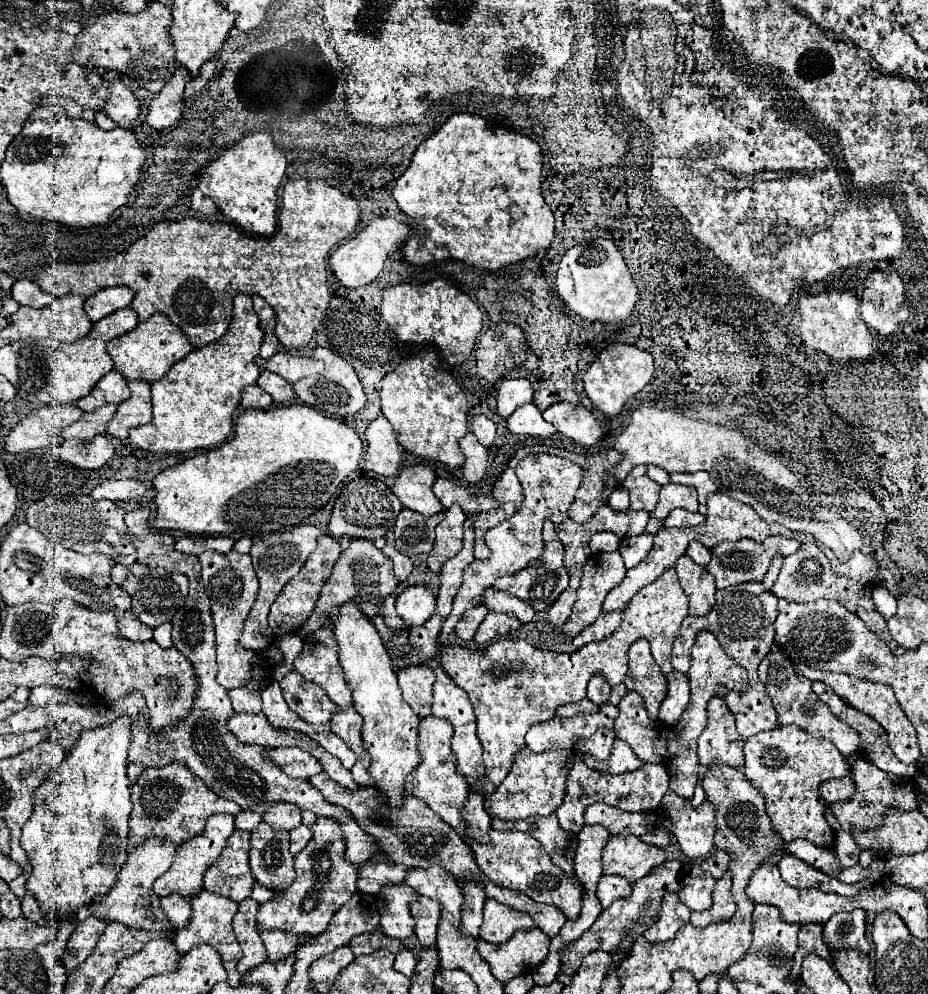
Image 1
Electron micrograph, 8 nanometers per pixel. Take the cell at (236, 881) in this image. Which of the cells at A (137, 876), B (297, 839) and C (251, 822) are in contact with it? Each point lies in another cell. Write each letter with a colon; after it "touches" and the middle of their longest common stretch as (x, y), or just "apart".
A: apart
B: apart
C: touches (242, 830)

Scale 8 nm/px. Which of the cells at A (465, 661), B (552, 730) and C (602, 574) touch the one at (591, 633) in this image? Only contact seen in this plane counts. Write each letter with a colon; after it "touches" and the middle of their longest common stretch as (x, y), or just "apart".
A: touches (605, 637)
B: apart
C: touches (586, 627)

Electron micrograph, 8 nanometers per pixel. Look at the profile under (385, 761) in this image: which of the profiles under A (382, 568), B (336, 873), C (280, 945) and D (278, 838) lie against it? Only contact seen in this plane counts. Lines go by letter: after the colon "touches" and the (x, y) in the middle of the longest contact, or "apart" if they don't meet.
A: touches (357, 608)
B: apart
C: apart
D: apart

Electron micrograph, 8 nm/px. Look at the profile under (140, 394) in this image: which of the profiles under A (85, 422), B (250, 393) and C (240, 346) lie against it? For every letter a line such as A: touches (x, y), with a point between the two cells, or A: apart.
A: touches (110, 419)
B: apart
C: touches (151, 413)

